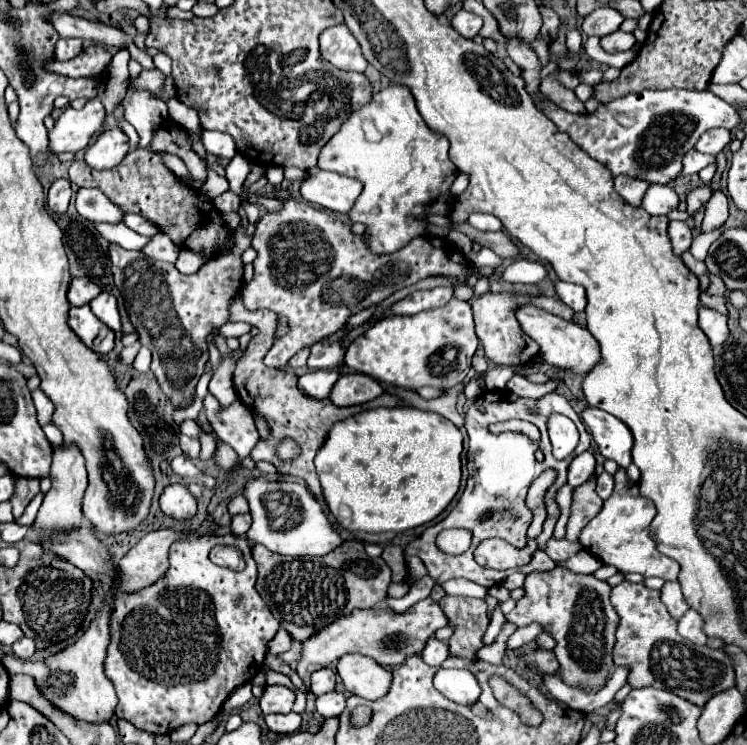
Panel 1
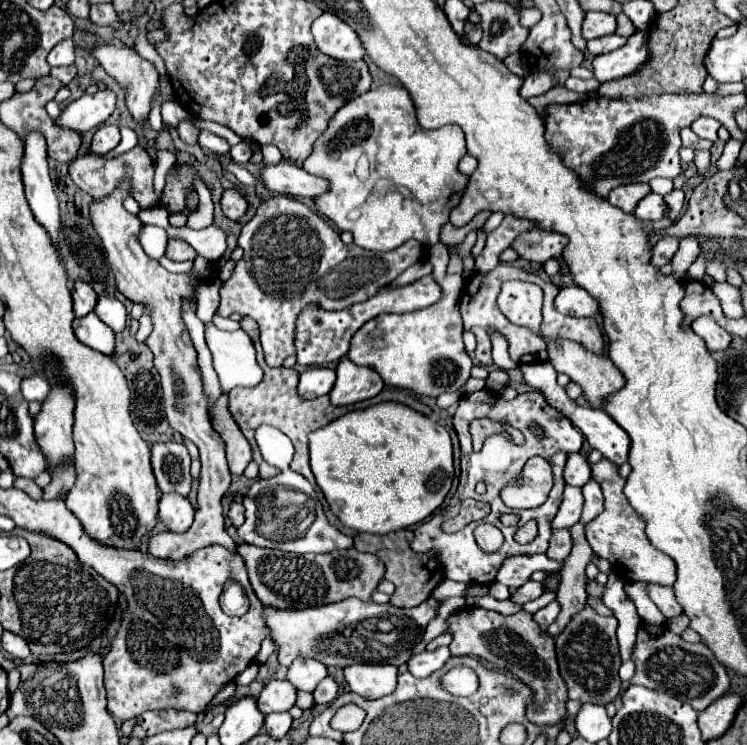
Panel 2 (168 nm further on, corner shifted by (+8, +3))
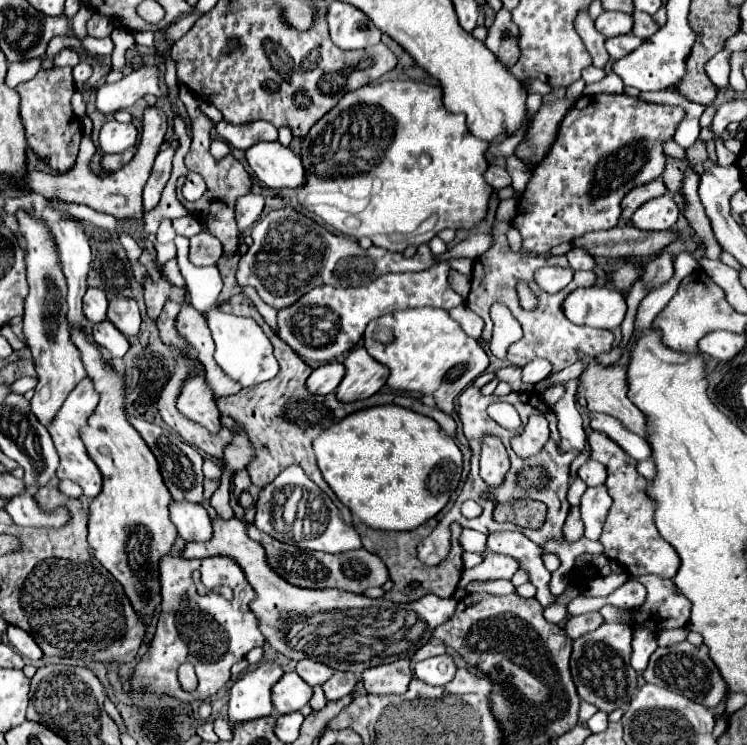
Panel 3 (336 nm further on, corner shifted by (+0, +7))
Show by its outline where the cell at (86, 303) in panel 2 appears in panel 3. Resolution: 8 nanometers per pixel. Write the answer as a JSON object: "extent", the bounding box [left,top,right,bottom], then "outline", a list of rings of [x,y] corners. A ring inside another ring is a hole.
{"extent":[83,289,107,323],"outline":[[[87,289],[83,297],[83,311],[91,323],[101,323],[107,319],[107,297],[101,289]]]}

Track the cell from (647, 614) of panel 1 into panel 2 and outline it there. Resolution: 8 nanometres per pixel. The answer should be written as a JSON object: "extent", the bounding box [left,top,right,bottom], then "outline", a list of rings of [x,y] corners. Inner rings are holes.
{"extent":[633,621,729,711],"outline":[[[645,621],[639,623],[633,661],[633,685],[667,691],[669,695],[675,695],[677,699],[689,703],[695,711],[703,711],[711,705],[711,701],[719,699],[729,689],[729,675],[725,673],[725,665],[715,659],[705,643],[687,643],[663,625],[649,625]]]}

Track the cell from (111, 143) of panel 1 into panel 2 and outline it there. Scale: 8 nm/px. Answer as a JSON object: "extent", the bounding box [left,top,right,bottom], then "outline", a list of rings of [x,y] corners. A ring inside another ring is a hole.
{"extent":[91,125,119,155],"outline":[[[103,125],[95,131],[93,141],[91,141],[91,153],[95,155],[107,155],[111,149],[115,149],[119,145],[119,127],[117,125]]]}

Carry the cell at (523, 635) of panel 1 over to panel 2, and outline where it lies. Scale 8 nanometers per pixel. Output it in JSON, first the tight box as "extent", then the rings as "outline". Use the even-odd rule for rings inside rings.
{"extent":[533,601,559,629],"outline":[[[553,601],[553,603],[549,603],[547,607],[543,607],[543,609],[535,611],[535,613],[533,613],[533,617],[535,617],[533,621],[535,621],[537,625],[541,625],[541,629],[545,629],[547,625],[551,625],[551,623],[555,621],[557,613],[559,613],[559,603],[557,603],[557,601]]]}

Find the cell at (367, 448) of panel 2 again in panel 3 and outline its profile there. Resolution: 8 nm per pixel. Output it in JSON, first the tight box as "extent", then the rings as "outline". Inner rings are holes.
{"extent":[313,405,463,531],"outline":[[[379,405],[345,417],[315,439],[313,451],[323,479],[335,491],[337,499],[347,505],[361,523],[383,531],[411,531],[435,517],[457,489],[463,471],[459,447],[437,421],[399,405]]]}

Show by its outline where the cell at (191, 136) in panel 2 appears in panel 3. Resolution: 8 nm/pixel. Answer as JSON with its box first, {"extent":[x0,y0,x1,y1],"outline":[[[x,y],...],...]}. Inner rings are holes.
{"extent":[177,85,253,257],"outline":[[[181,85],[179,87],[179,98],[189,117],[191,117],[191,149],[189,153],[185,155],[185,165],[189,171],[193,173],[199,173],[205,183],[207,183],[207,191],[205,195],[201,197],[201,201],[197,203],[187,203],[183,197],[181,197],[181,187],[185,183],[185,177],[179,177],[177,179],[177,197],[179,201],[185,205],[185,209],[201,223],[201,231],[205,233],[211,233],[213,237],[217,237],[221,243],[223,243],[223,257],[233,257],[237,253],[237,223],[235,223],[235,203],[239,197],[251,193],[251,187],[253,187],[253,181],[249,177],[249,173],[245,171],[245,167],[233,157],[229,155],[229,159],[215,159],[211,157],[209,153],[209,143],[211,143],[211,137],[209,137],[209,131],[213,129],[213,121],[209,117],[205,117],[201,111],[199,111],[199,99],[195,97],[194,93],[191,93],[187,87]]]}

